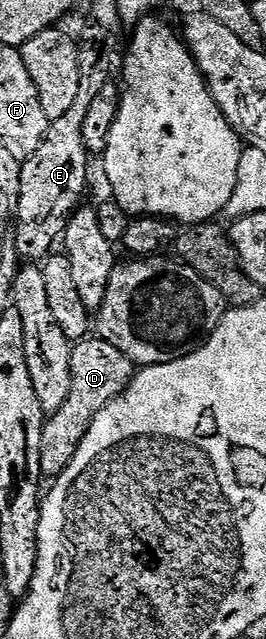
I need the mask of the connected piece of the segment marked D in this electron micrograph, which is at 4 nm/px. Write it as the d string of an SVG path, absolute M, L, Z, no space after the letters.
M86 336L74 341L72 347L71 360L67 367L69 395L59 412L48 415L43 445L39 447L41 476L45 480L55 480L67 469L83 436L87 436L95 416L99 416L99 412L107 408L111 400L115 400L128 388L135 373L133 361L123 356L123 352L115 348L115 344L107 344L107 340L99 336Z

